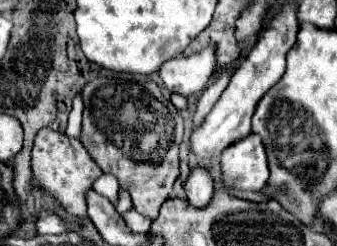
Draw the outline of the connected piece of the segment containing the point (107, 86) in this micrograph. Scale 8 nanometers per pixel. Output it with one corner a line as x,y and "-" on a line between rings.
95,78
83,90
81,98
85,104
83,110
83,132
81,144
87,148
89,156
105,174
113,174
119,180
119,186
129,190
133,208
155,220
161,204
171,194
173,182
179,176
179,146
183,138
183,118
171,100
159,90
155,82
137,82
121,78

